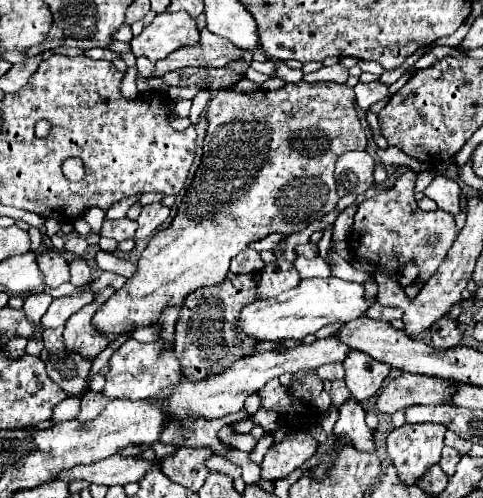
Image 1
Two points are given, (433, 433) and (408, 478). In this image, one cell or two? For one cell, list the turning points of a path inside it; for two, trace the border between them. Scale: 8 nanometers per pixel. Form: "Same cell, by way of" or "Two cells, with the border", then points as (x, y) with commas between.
Same cell, by way of (420, 433), (418, 444)

